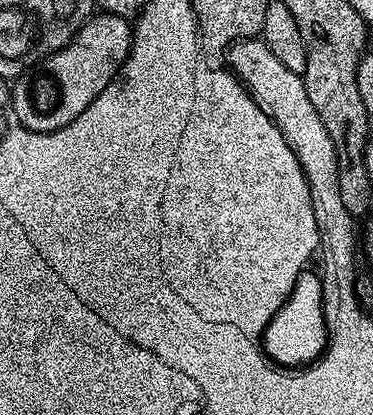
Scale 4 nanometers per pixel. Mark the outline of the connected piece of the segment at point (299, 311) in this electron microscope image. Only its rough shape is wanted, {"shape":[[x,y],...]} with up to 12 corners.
{"shape":[[298,275],[263,338],[277,365],[318,359],[327,341],[322,278]]}

